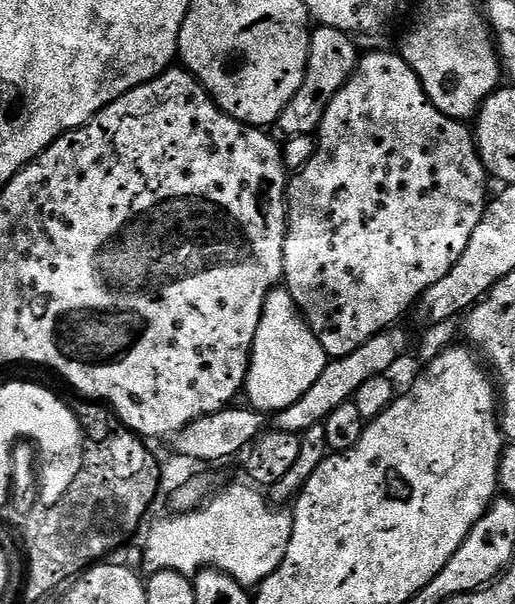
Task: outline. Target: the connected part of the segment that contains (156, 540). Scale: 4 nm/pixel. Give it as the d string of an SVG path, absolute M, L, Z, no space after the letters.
M242 483L218 495L216 492L196 511L177 513L172 516L174 519L155 524L145 539L148 570L174 571L193 577L199 571L212 569L231 576L240 587L260 588L261 582L279 569L287 553L293 517L288 510L274 506L260 490Z

